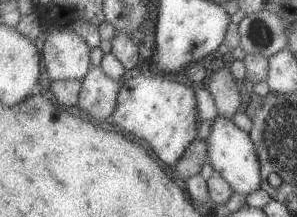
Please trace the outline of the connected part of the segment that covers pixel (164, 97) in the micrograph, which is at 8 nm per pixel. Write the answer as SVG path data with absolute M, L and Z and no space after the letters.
M139 69L124 79L112 120L122 132L147 141L161 161L169 168L174 167L198 139L201 120L195 87L183 77L167 77Z

